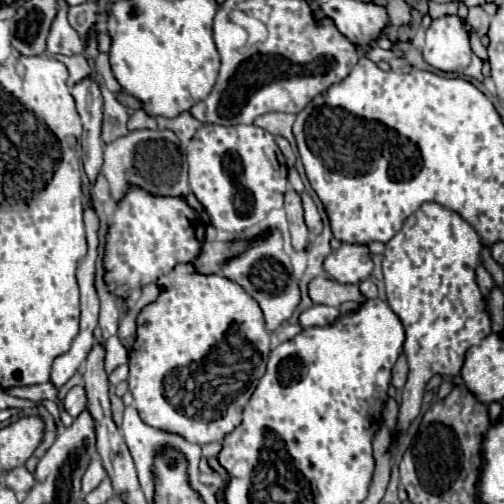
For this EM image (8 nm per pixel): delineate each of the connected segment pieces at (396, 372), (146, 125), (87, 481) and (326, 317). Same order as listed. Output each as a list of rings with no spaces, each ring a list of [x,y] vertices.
[[[401,355],[401,357],[397,359],[397,363],[395,363],[395,367],[393,367],[391,385],[393,385],[395,389],[403,389],[405,381],[407,381],[407,359],[405,359],[405,355]]]
[[[145,109],[135,111],[135,115],[129,119],[129,131],[137,131],[137,129],[157,129],[155,117],[147,115]]]
[[[93,459],[83,475],[83,493],[91,493],[103,479],[107,479],[107,471],[103,471],[103,463]]]
[[[313,305],[309,309],[305,309],[299,315],[299,325],[301,327],[313,327],[313,325],[331,325],[335,319],[339,317],[339,309],[337,307],[329,307],[329,305]]]

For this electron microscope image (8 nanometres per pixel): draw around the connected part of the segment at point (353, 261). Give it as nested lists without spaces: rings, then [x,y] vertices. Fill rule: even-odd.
[[[341,245],[325,257],[323,269],[343,285],[359,285],[371,277],[373,261],[367,245]]]

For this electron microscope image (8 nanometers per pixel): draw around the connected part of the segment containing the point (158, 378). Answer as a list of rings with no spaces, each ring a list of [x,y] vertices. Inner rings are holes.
[[[179,263],[179,267],[173,267],[167,275],[161,275],[159,279],[157,279],[157,287],[159,287],[159,297],[153,301],[153,303],[149,303],[147,307],[143,307],[143,311],[139,313],[139,319],[137,319],[137,341],[135,341],[135,345],[133,345],[133,349],[129,351],[129,373],[127,373],[127,378],[129,374],[129,379],[127,379],[127,383],[129,383],[129,391],[131,391],[131,395],[133,395],[133,399],[135,399],[135,407],[137,407],[137,411],[139,411],[139,417],[143,419],[143,423],[147,423],[147,425],[151,425],[151,427],[159,427],[161,431],[171,431],[171,433],[177,433],[177,435],[183,435],[183,439],[187,439],[189,443],[197,443],[197,445],[205,445],[205,443],[213,443],[213,441],[221,441],[227,433],[231,433],[239,423],[241,423],[241,413],[243,413],[243,407],[245,407],[245,403],[249,401],[249,397],[251,397],[251,389],[253,389],[253,385],[257,383],[257,379],[263,375],[263,371],[265,371],[265,365],[267,365],[267,359],[269,359],[269,351],[271,351],[271,335],[269,335],[269,331],[267,331],[267,327],[265,327],[265,323],[263,323],[263,311],[261,311],[261,307],[259,307],[259,303],[255,303],[255,299],[251,299],[251,295],[247,295],[247,291],[243,291],[243,287],[239,287],[239,283],[231,283],[231,279],[227,279],[227,277],[223,277],[223,275],[219,275],[219,273],[215,273],[215,275],[203,275],[203,273],[199,273],[197,271],[197,267],[195,267],[195,263]],[[207,369],[249,369],[249,371],[239,371],[239,373],[233,373],[231,375],[231,379],[227,377],[227,385],[225,385],[225,389],[221,391],[221,393],[209,393],[207,395],[207,379],[201,375],[201,377],[195,377],[195,379],[191,379],[191,373],[205,373],[207,375]]]

